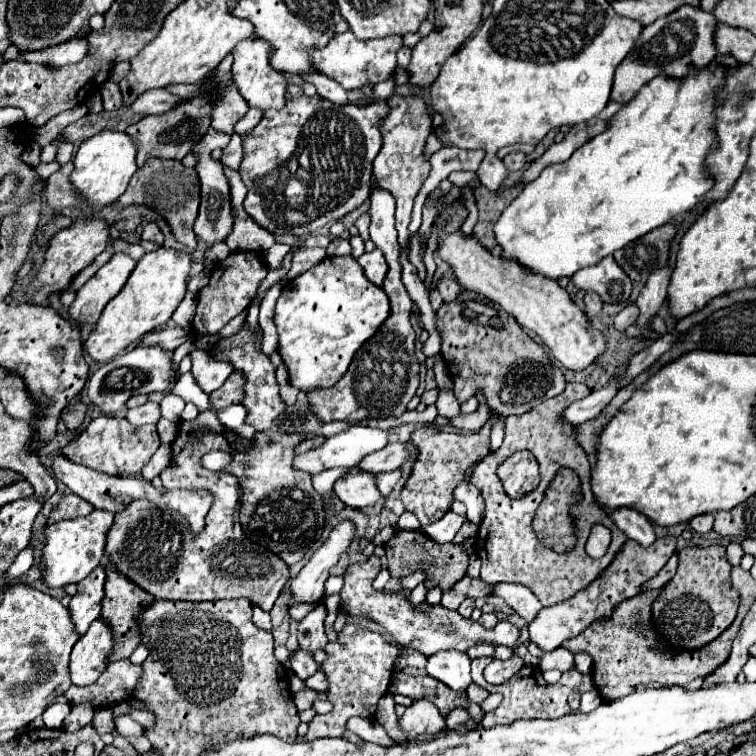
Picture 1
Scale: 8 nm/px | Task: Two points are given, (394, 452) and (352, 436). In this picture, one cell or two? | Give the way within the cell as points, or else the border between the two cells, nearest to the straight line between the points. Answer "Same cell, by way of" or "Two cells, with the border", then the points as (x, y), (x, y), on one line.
Two cells, with the border (358, 468), (365, 457), (384, 449), (391, 441)

